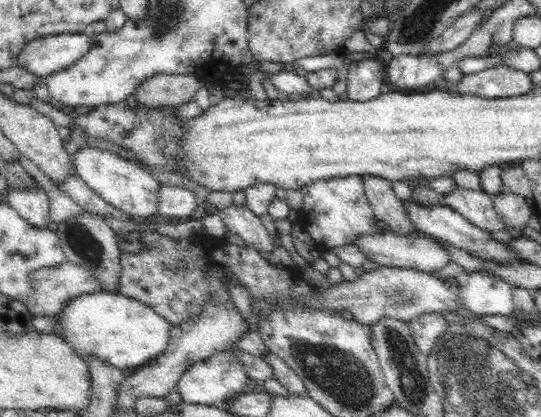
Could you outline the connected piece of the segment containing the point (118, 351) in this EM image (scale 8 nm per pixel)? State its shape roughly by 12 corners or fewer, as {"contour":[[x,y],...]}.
{"contour":[[120,293],[74,297],[56,317],[86,363],[140,368],[172,324]]}

